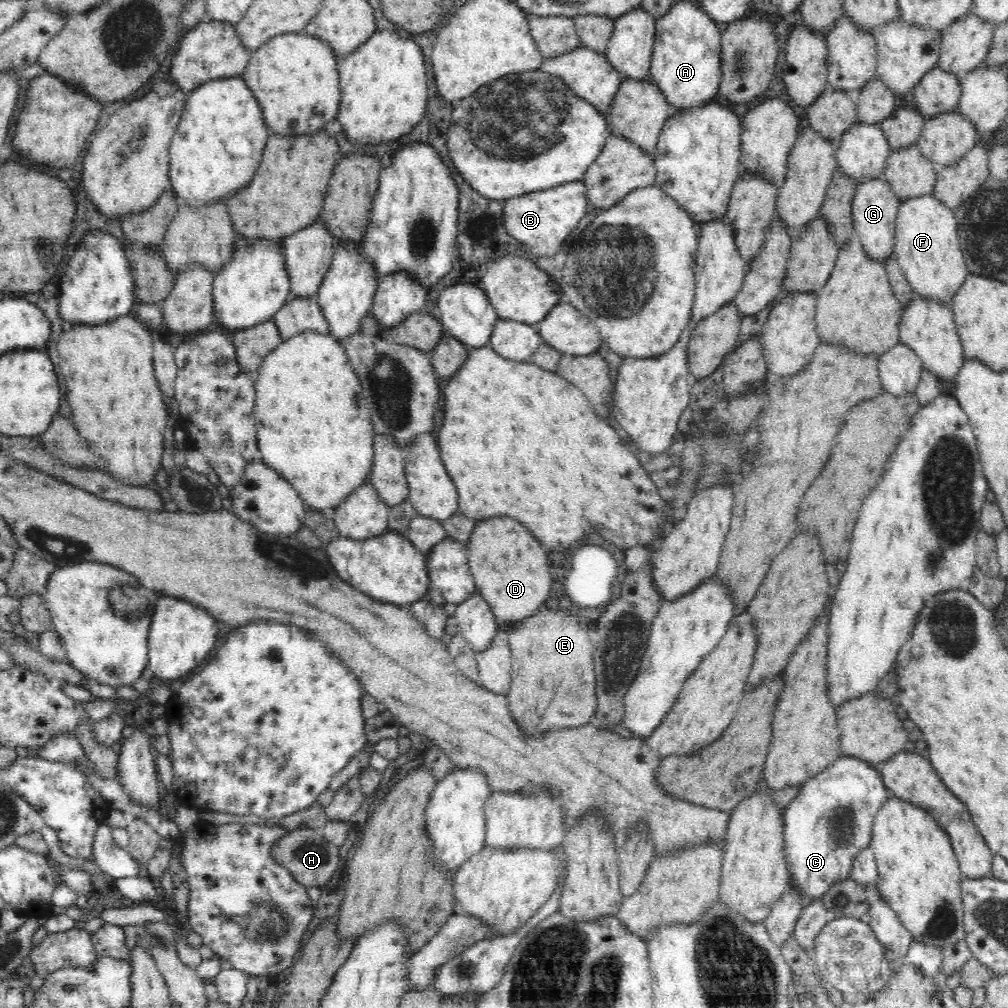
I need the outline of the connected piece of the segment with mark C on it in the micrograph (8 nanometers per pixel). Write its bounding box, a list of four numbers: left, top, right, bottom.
[784,755,891,906]

